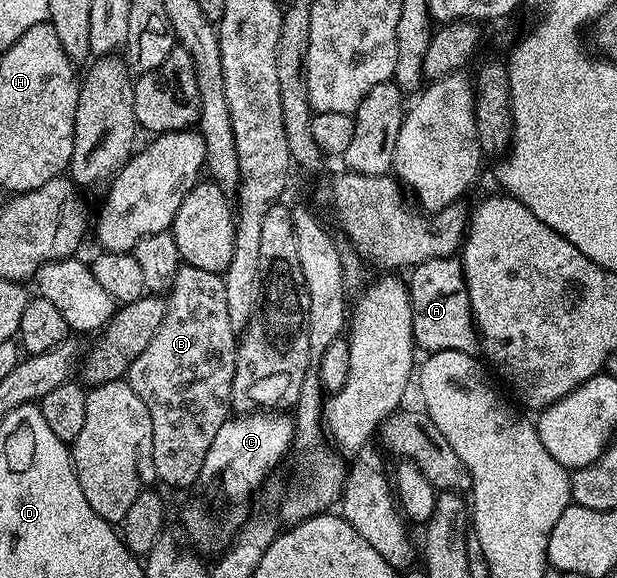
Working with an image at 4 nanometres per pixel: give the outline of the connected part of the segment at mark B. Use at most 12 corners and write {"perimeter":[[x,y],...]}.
{"perimeter":[[181,264],[126,380],[159,484],[188,489],[233,408],[219,273]]}

